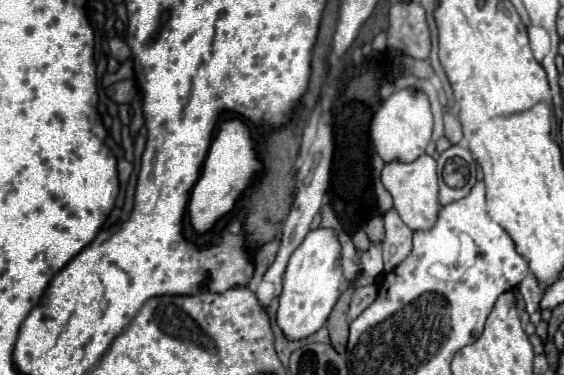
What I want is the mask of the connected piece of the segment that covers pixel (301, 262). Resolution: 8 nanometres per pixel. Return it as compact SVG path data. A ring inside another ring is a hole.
M316 228L310 230L300 248L290 256L286 266L280 306L276 312L276 324L288 340L304 340L316 334L324 324L334 304L338 302L344 290L344 276L340 264L340 244L334 230Z

